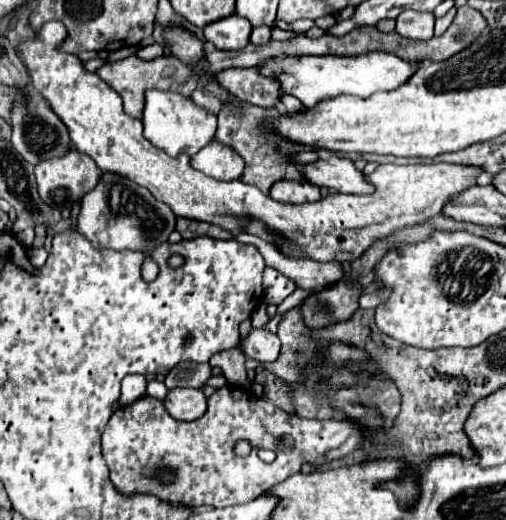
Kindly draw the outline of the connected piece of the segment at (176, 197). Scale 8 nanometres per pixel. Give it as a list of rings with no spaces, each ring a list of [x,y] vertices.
[[[48,21],[40,27],[40,31],[34,35],[34,39],[18,43],[18,55],[24,59],[24,63],[30,71],[34,89],[40,91],[40,95],[44,95],[44,99],[48,101],[52,111],[56,111],[56,115],[68,127],[70,139],[72,139],[74,147],[80,153],[90,155],[104,173],[118,173],[118,175],[124,175],[124,179],[146,187],[158,201],[166,203],[174,211],[176,217],[182,215],[182,217],[188,217],[188,219],[208,221],[208,223],[220,225],[222,229],[226,229],[230,233],[242,229],[240,217],[256,217],[256,219],[264,221],[268,229],[272,229],[272,231],[276,231],[276,233],[280,233],[288,239],[280,249],[282,249],[284,255],[290,255],[290,257],[298,257],[298,259],[304,257],[304,259],[314,259],[314,261],[324,261],[324,263],[326,261],[354,261],[376,239],[386,237],[386,235],[390,235],[390,233],[394,233],[394,231],[398,231],[406,225],[424,223],[426,219],[438,215],[452,195],[458,195],[460,191],[476,185],[478,175],[484,171],[482,167],[448,165],[448,163],[380,165],[372,175],[368,175],[368,181],[372,181],[376,185],[374,195],[336,193],[336,195],[324,197],[316,203],[284,205],[284,203],[278,203],[278,201],[270,199],[268,195],[260,193],[254,185],[248,185],[248,183],[242,183],[242,181],[212,179],[212,177],[196,171],[190,165],[188,155],[182,153],[178,157],[168,157],[162,149],[148,143],[148,139],[144,139],[144,135],[142,135],[142,121],[132,119],[130,115],[124,113],[124,105],[122,105],[120,95],[116,91],[112,91],[112,87],[108,87],[108,83],[104,83],[96,73],[88,73],[78,55],[60,51],[60,45],[64,43],[66,35],[68,35],[66,27],[60,21]]]

